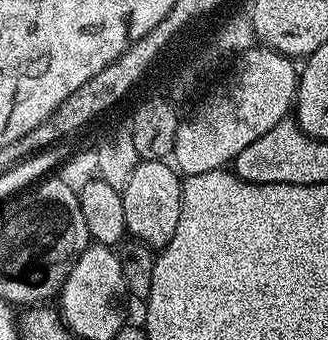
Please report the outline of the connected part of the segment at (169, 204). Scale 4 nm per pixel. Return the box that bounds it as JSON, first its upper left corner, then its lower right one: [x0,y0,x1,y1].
[121,160,183,248]

